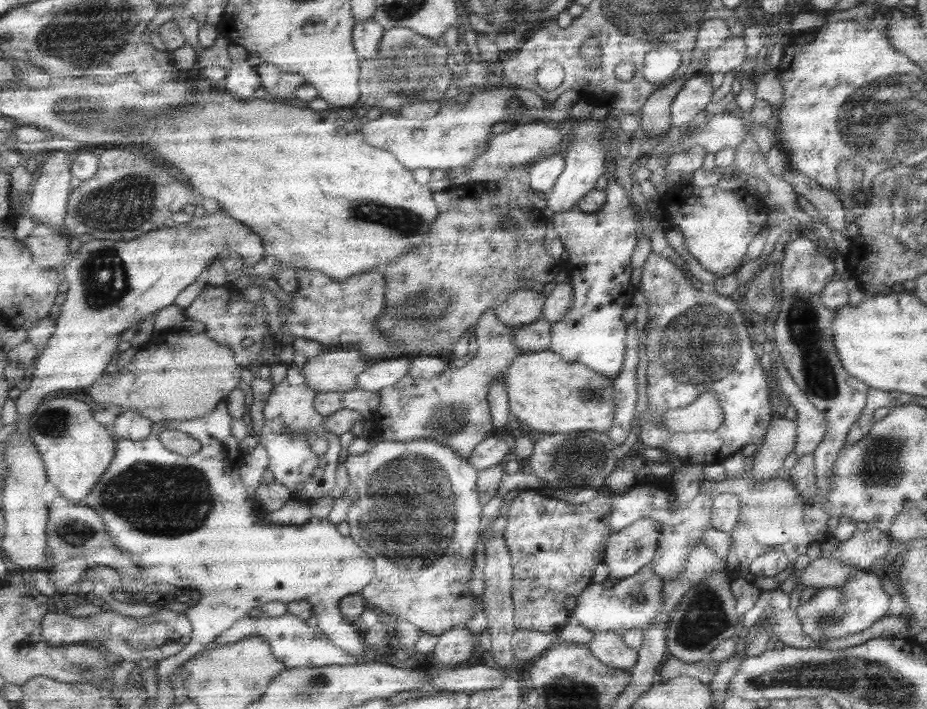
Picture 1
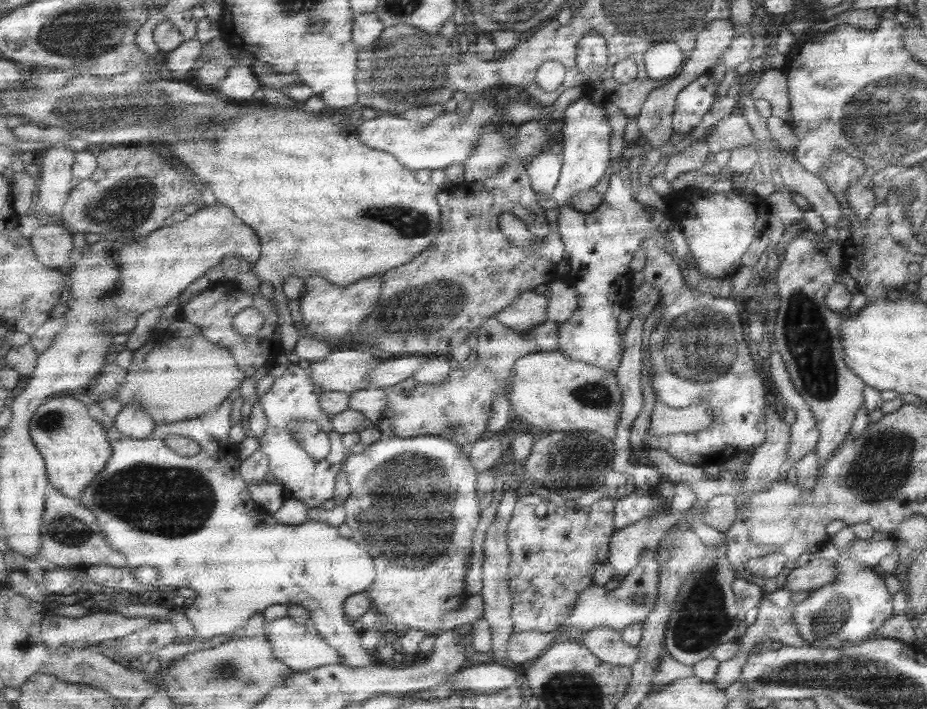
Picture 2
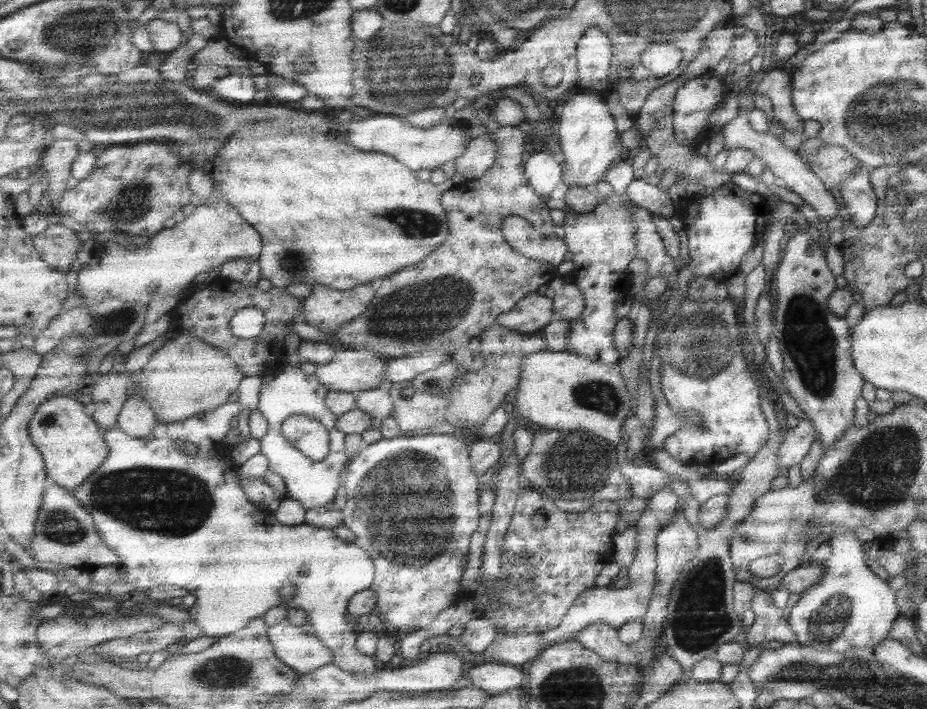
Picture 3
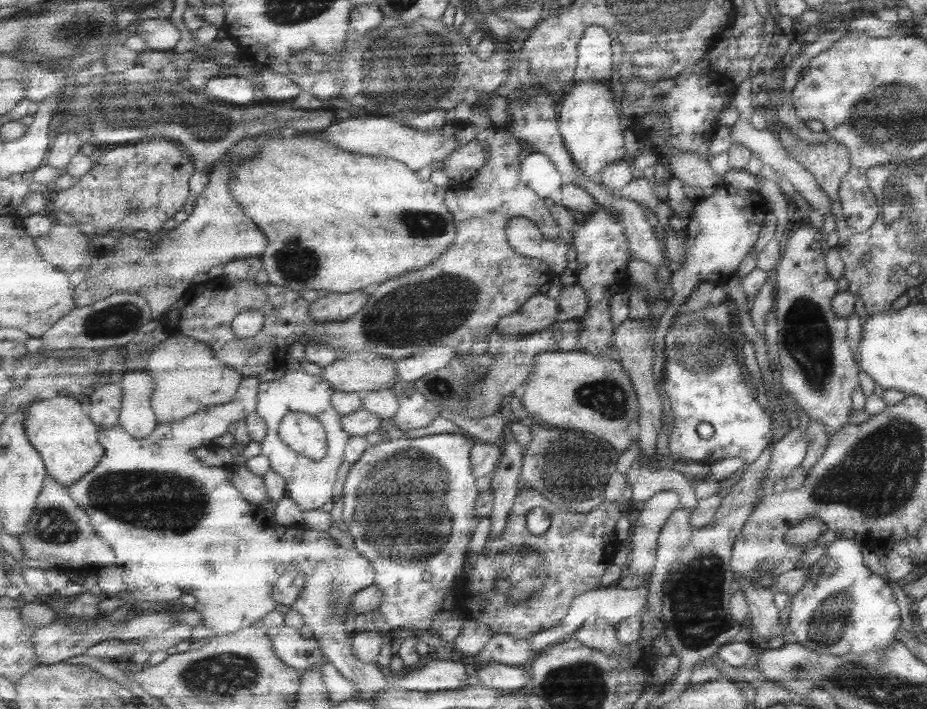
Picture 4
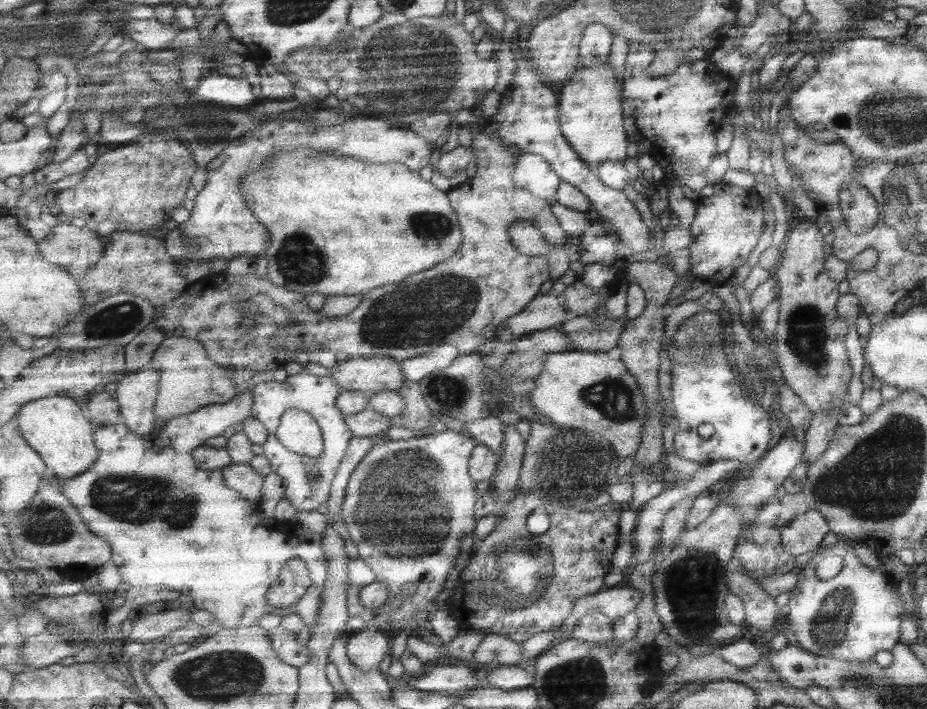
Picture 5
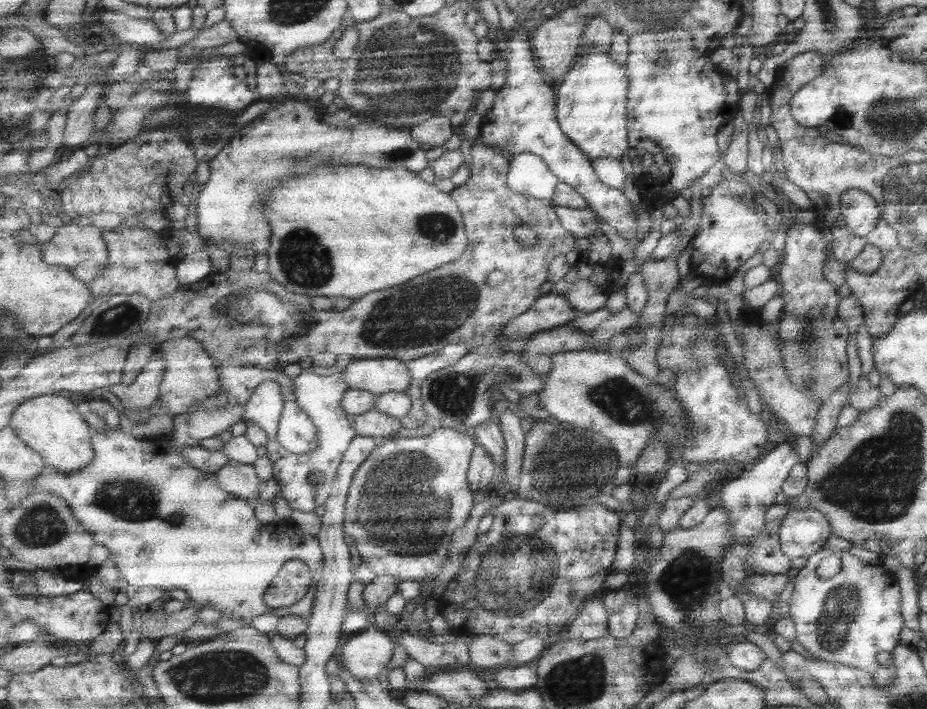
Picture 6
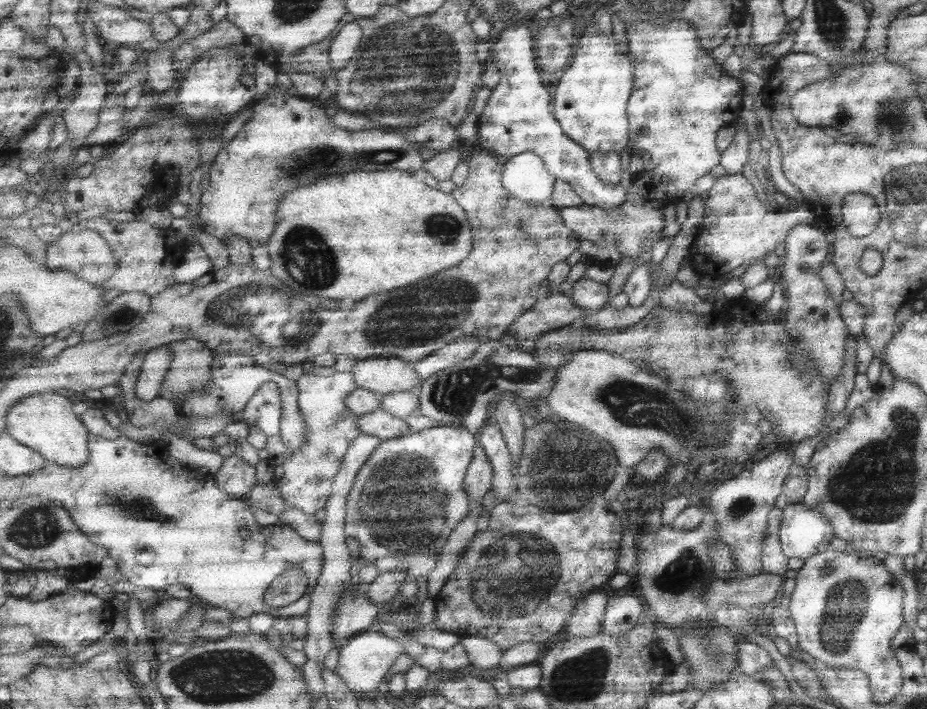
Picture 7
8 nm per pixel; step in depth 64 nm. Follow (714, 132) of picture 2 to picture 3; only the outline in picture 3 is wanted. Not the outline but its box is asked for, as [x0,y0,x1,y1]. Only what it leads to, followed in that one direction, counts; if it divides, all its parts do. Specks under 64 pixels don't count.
[720,111,837,224]

